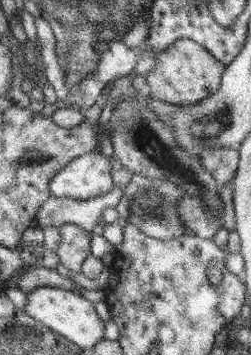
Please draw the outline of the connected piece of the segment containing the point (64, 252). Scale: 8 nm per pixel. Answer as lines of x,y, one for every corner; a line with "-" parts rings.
67,223
66,226
59,229
62,237
56,251
59,262
80,279
82,263
91,254
90,237
93,232
86,231
72,223

